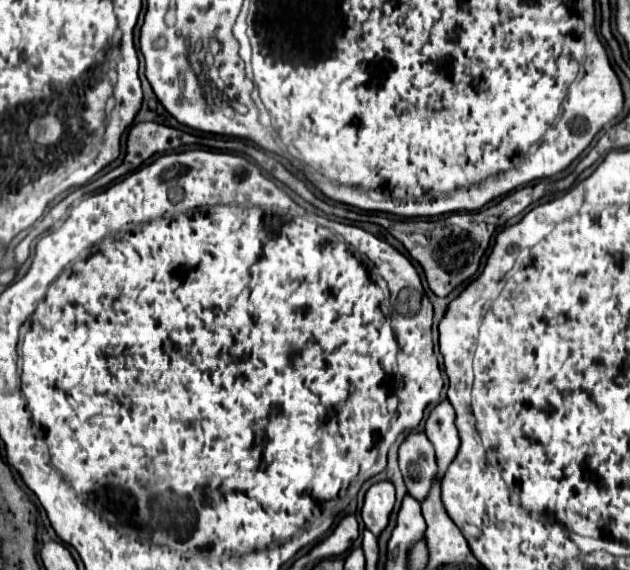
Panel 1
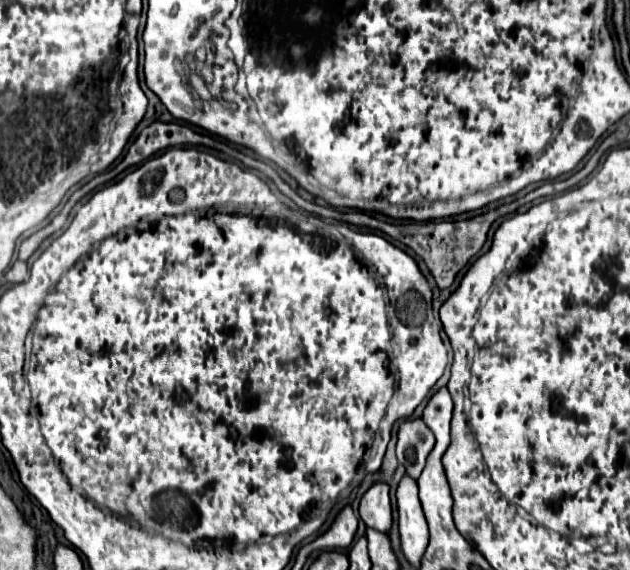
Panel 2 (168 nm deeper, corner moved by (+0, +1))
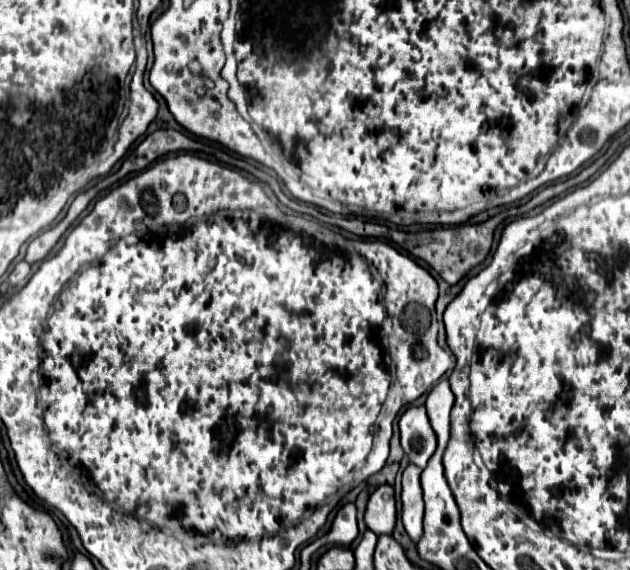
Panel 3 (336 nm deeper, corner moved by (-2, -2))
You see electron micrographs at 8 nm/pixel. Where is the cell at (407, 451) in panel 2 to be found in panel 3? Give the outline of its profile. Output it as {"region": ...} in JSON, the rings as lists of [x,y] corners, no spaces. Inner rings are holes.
{"region":[[[409,407],[399,419],[399,429],[405,455],[413,465],[425,469],[429,457],[435,453],[437,447],[437,437],[431,429],[425,407]]]}

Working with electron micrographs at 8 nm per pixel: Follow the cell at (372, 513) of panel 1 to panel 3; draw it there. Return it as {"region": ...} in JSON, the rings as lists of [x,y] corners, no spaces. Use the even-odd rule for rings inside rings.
{"region":[[[391,485],[377,487],[367,503],[365,523],[375,535],[389,535],[395,527],[395,497]]]}

